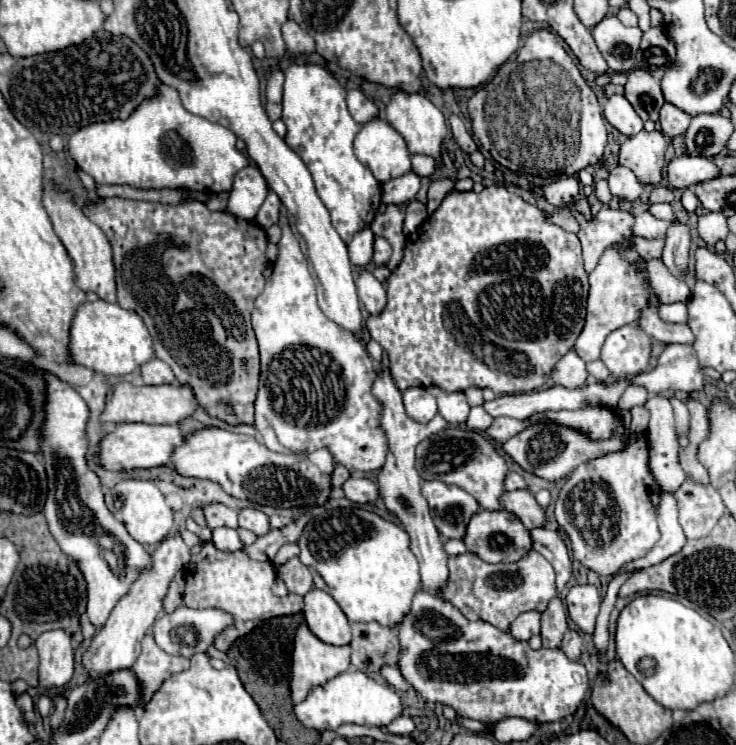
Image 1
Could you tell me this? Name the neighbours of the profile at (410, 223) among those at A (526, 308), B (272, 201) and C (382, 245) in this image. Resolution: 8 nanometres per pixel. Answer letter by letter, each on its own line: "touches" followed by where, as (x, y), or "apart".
A: touches (419, 227)
B: apart
C: apart

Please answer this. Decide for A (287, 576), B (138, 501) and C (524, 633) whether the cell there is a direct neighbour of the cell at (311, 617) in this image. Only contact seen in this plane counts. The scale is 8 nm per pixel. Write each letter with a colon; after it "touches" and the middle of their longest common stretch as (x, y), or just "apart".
A: touches (308, 590)
B: apart
C: apart

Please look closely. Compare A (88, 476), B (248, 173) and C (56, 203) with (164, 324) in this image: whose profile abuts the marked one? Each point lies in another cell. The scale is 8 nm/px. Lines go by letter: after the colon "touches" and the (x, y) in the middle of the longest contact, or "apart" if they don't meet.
A: apart
B: touches (237, 217)
C: touches (109, 244)

